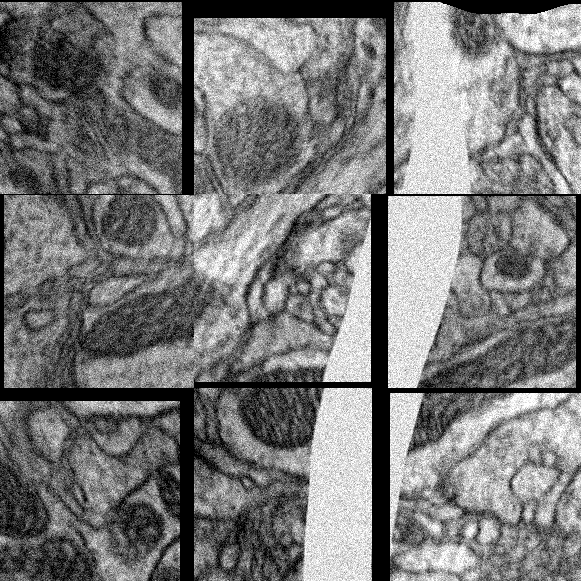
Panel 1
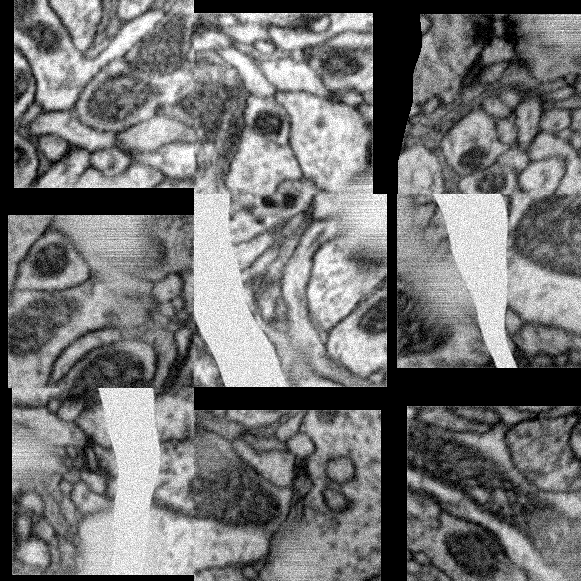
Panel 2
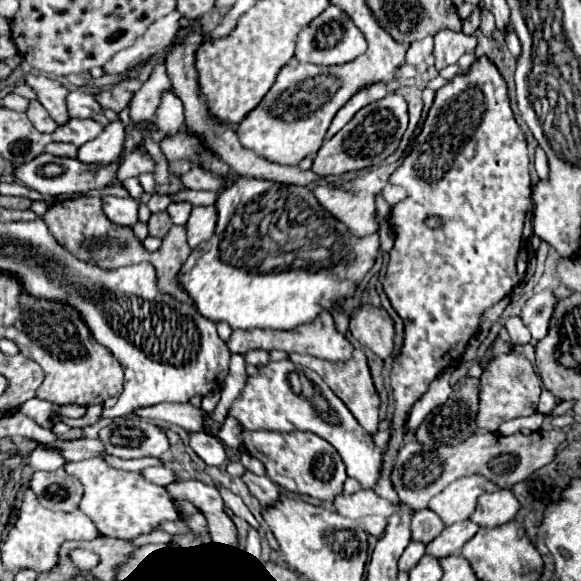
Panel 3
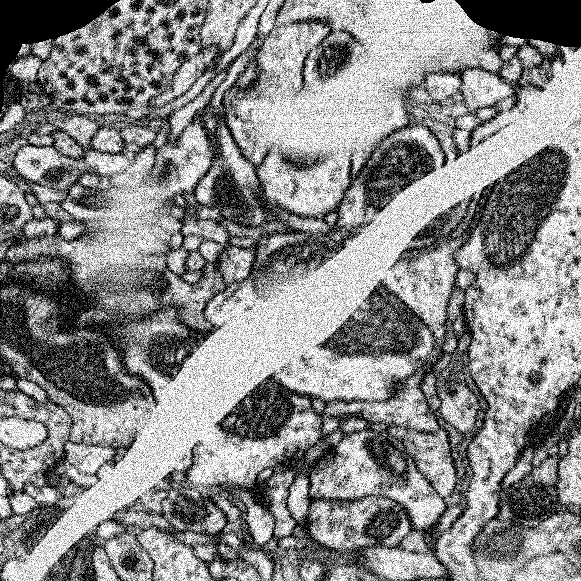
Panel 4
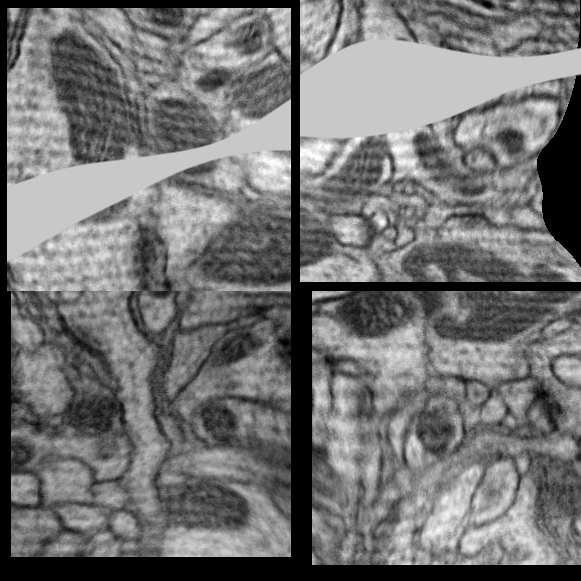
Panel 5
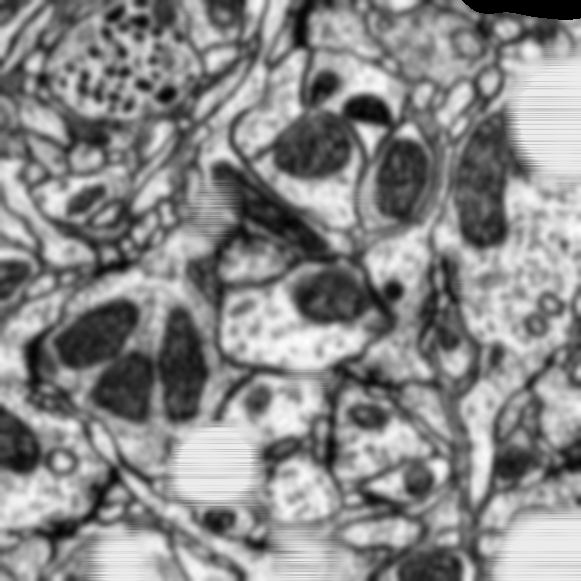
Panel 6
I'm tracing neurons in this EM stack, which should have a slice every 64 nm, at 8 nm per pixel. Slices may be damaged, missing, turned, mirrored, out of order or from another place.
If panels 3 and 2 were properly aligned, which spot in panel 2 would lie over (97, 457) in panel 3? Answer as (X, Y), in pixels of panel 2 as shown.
(303, 86)

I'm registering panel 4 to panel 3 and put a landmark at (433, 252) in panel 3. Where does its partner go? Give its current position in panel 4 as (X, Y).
(512, 336)

